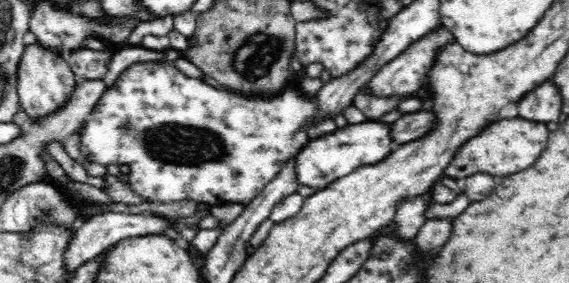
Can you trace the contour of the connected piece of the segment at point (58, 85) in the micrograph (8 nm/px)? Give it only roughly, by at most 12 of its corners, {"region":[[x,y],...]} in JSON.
{"region":[[26,46],[19,102],[39,121],[70,100],[78,78],[63,55]]}

